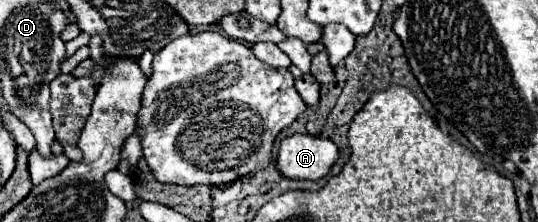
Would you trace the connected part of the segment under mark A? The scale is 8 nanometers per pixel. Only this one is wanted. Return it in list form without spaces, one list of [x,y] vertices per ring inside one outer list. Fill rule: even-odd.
[[[296,133],[282,141],[276,169],[286,179],[318,181],[330,173],[336,161],[338,147],[330,139]]]

